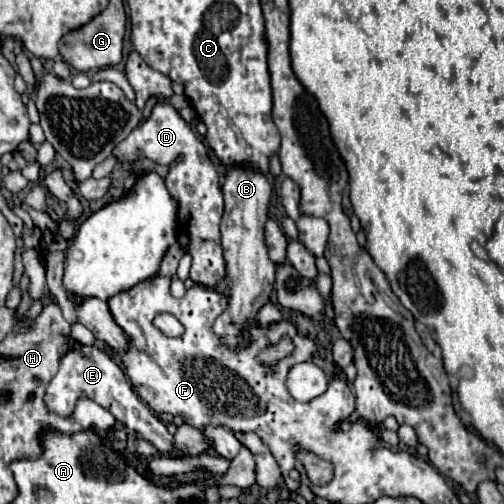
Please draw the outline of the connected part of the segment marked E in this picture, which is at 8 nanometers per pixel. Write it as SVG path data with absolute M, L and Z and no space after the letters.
M83 345L83 355L79 351L69 351L61 359L59 373L47 387L45 405L47 405L49 413L55 413L59 417L71 417L75 403L81 397L87 397L87 399L95 401L97 405L109 409L117 417L119 423L123 423L127 429L137 429L137 433L141 433L159 451L169 451L173 447L173 435L167 433L165 423L159 417L155 417L155 413L135 395L135 391L127 383L121 367L107 353L99 351L97 347Z

